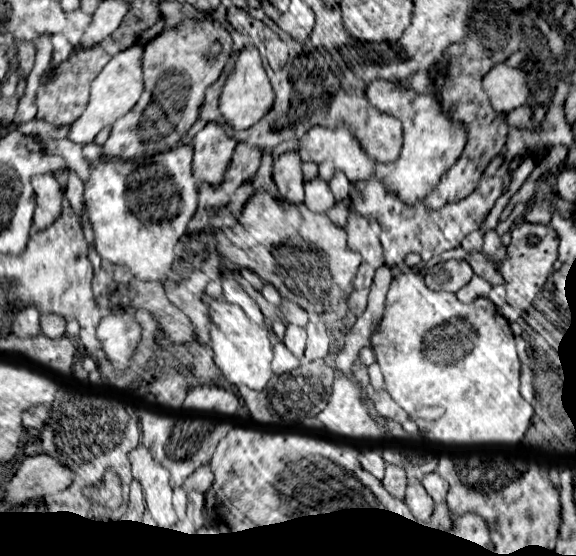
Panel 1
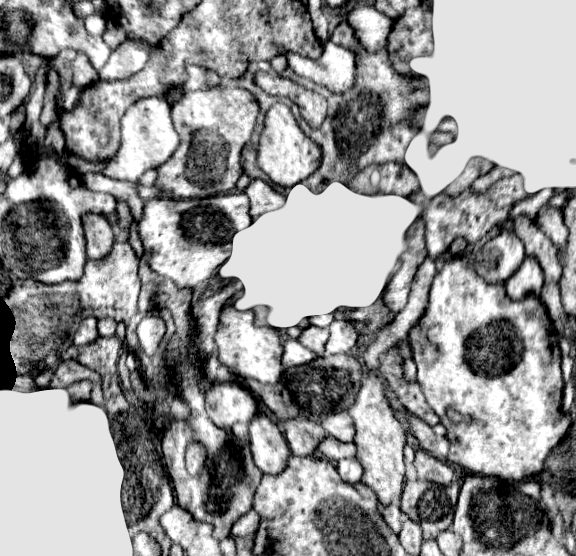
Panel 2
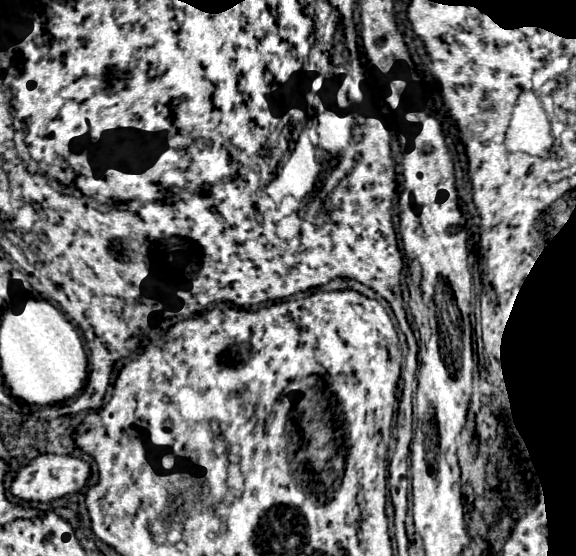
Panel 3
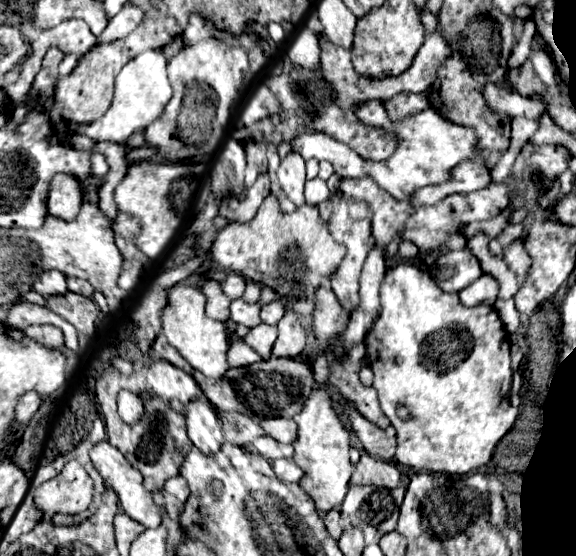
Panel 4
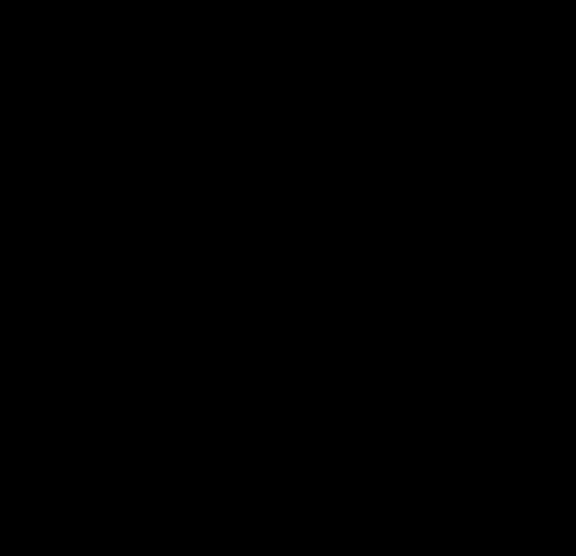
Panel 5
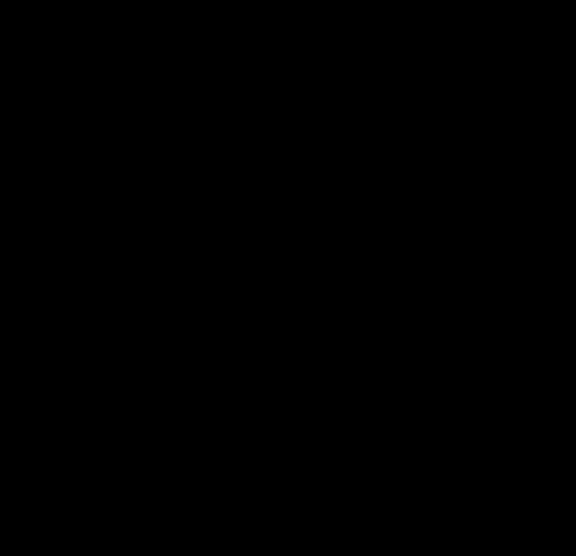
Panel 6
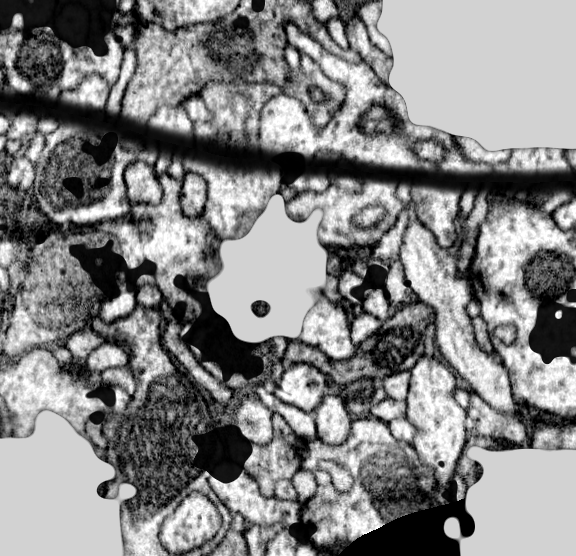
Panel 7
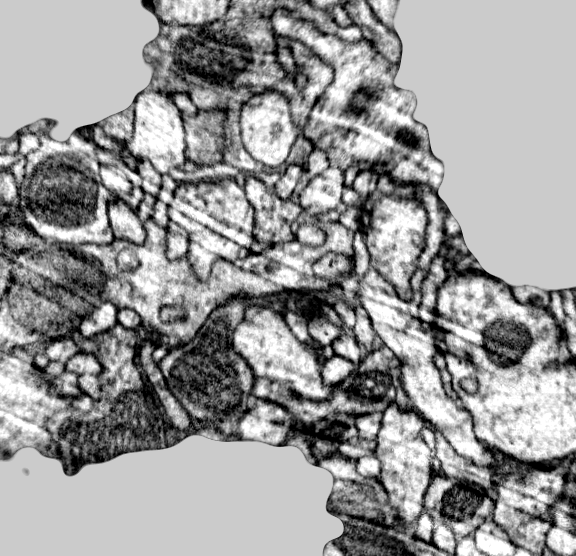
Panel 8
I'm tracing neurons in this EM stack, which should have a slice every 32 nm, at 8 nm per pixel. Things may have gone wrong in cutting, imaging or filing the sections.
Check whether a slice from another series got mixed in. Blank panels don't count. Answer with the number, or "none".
3

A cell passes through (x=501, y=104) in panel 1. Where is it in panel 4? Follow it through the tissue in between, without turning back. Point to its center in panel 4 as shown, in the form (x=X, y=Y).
(x=502, y=100)

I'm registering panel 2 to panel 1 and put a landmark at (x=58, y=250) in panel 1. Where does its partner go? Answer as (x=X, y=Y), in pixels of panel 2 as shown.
(x=112, y=271)

